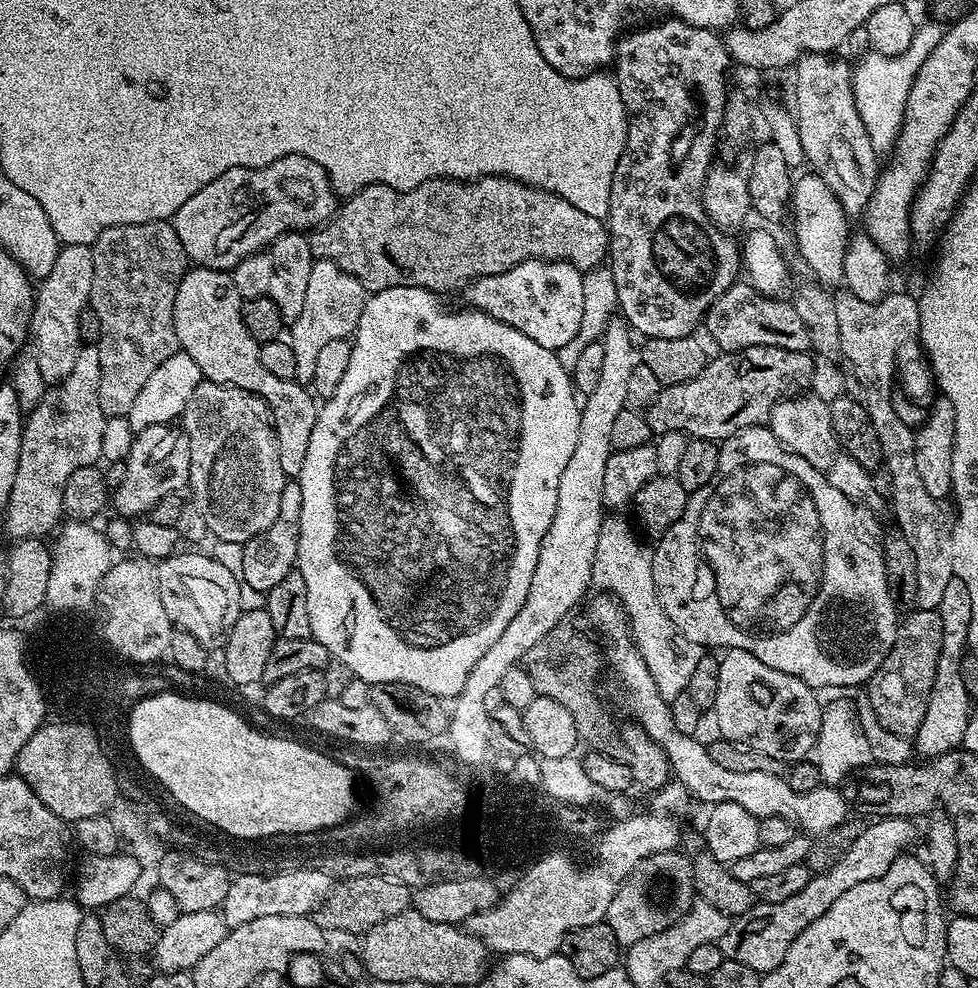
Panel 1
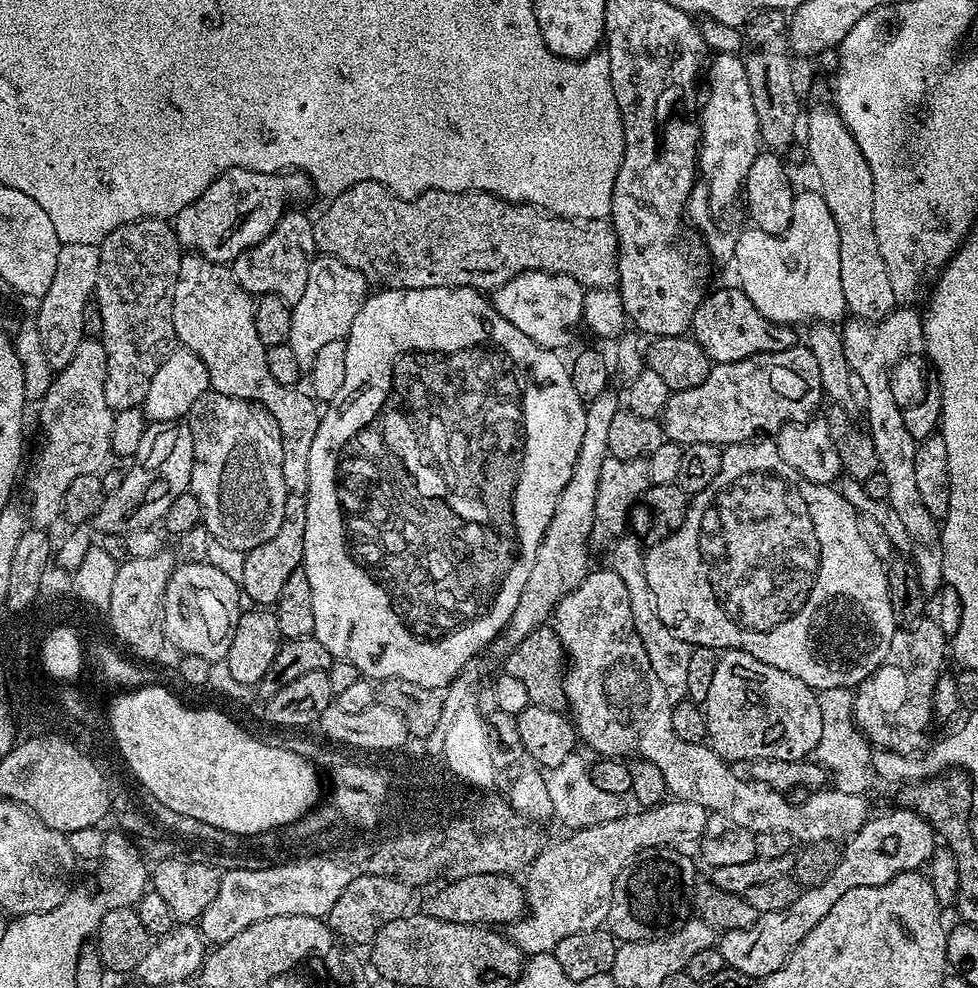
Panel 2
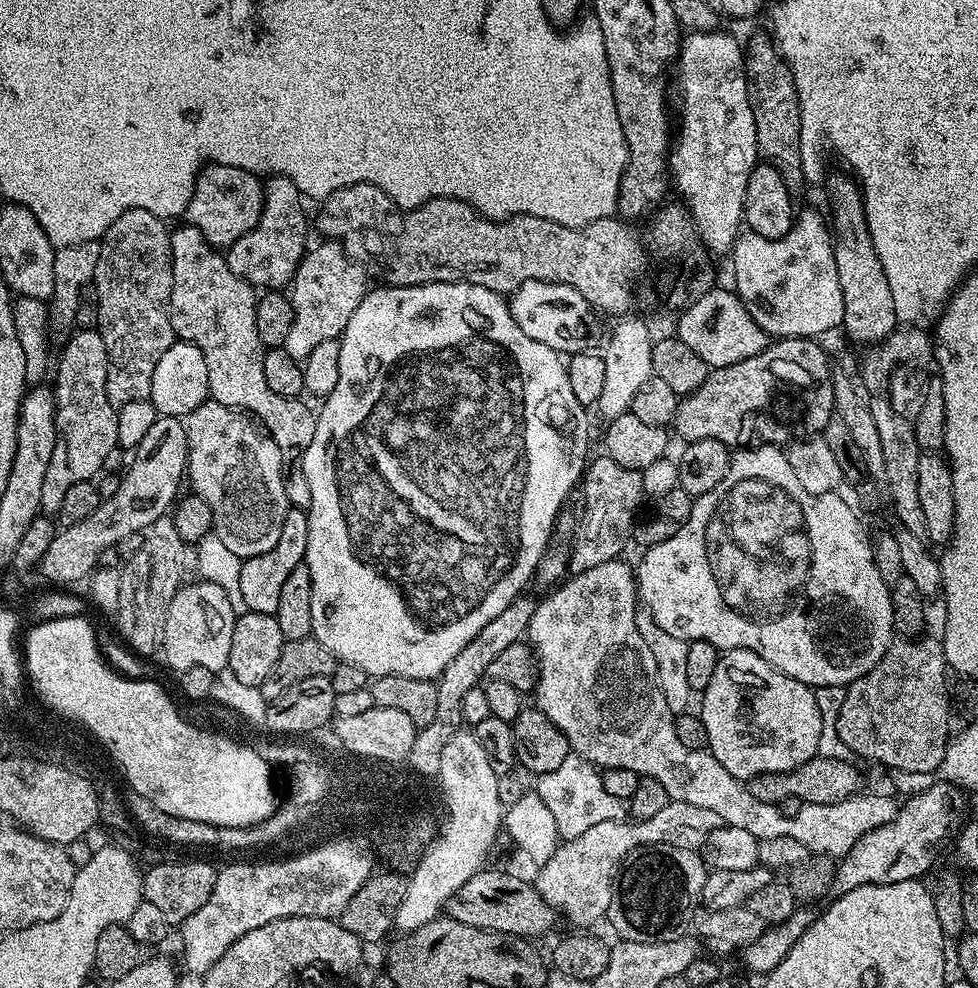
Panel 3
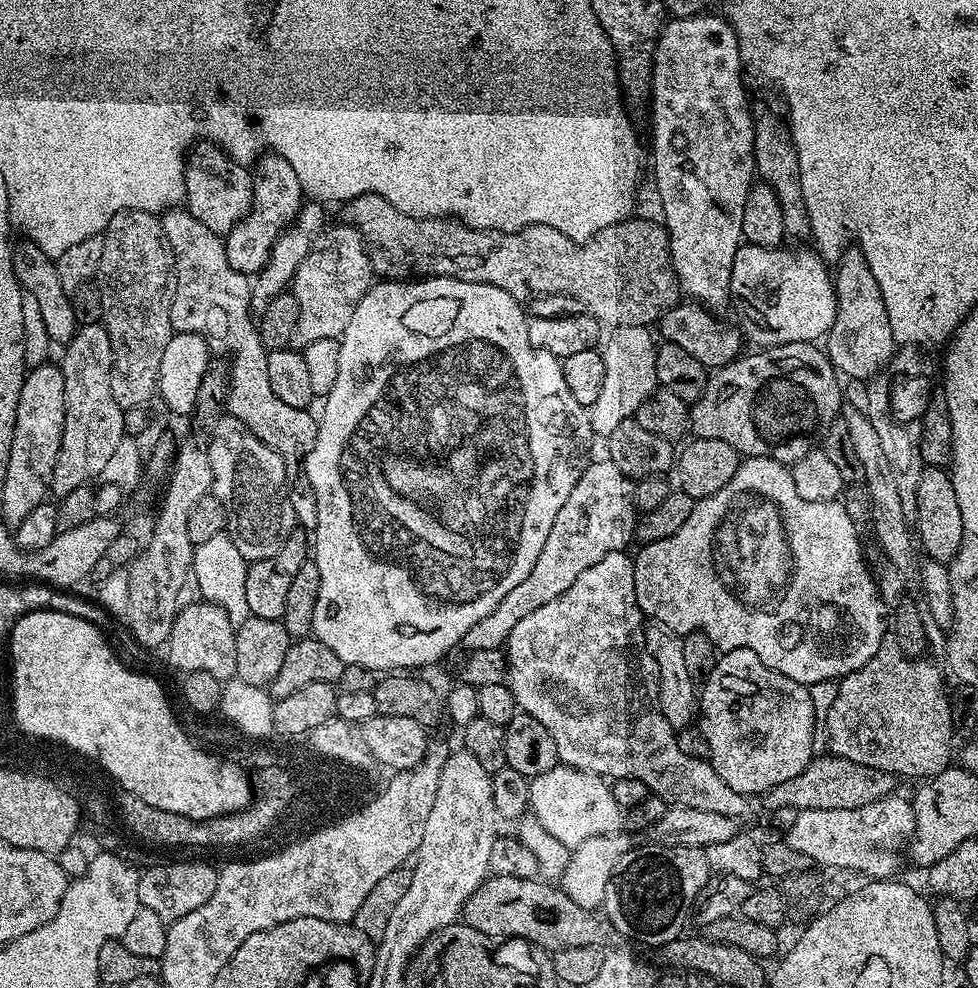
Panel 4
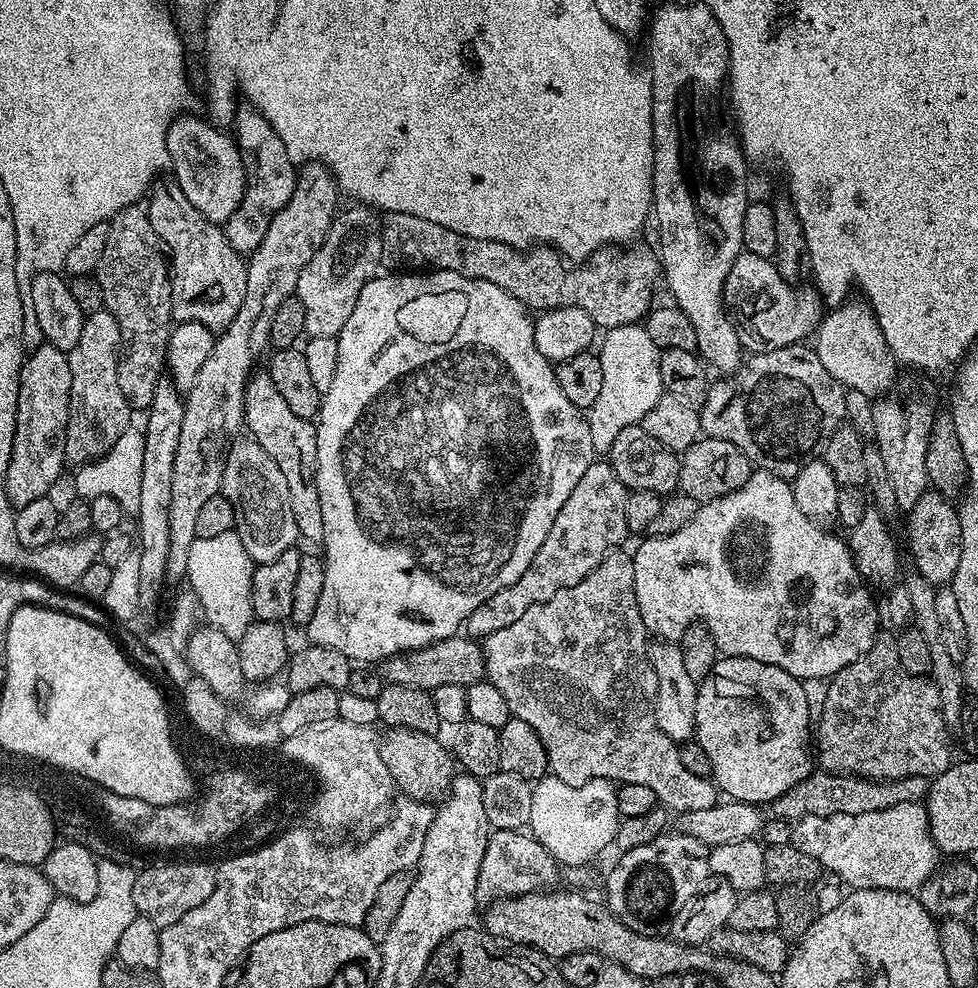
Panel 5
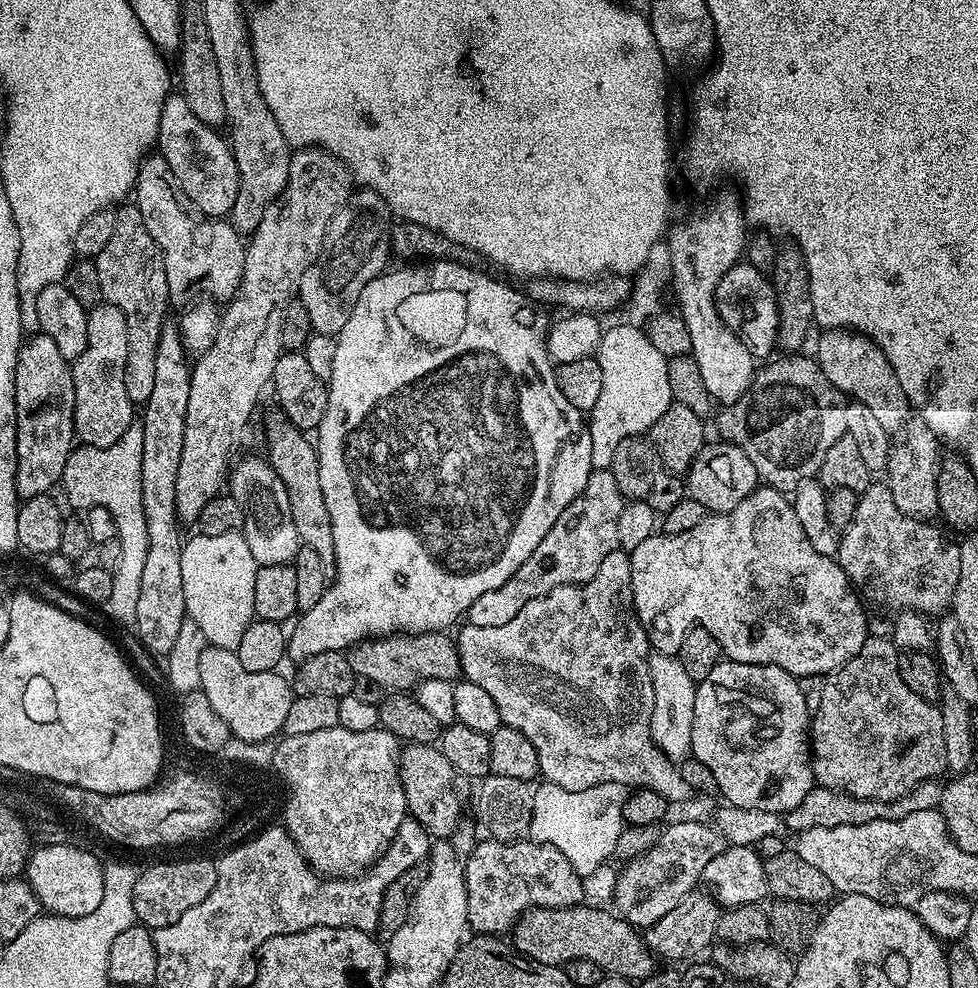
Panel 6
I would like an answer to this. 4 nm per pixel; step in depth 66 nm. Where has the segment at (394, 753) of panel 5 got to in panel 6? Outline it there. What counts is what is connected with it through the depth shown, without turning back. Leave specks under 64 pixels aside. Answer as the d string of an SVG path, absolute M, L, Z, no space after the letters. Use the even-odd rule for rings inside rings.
M408 744L400 753L400 777L408 811L428 831L429 837L447 838L461 827L460 811L470 804L469 781L450 766L436 744Z

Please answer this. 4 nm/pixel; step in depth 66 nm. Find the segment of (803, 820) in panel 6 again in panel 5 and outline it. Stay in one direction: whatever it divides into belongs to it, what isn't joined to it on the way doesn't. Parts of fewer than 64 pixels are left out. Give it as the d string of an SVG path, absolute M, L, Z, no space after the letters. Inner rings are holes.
M812 770L805 780L798 782L786 794L770 805L771 815L778 820L795 822L807 816L833 816L834 814L866 814L898 806L898 802L921 802L928 795L929 777L911 776L901 780L866 780L863 776L850 776L842 772Z

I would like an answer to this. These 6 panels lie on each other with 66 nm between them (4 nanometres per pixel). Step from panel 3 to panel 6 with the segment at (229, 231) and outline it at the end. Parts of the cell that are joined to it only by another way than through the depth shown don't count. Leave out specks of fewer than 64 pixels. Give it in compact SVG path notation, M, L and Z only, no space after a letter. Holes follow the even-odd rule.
M170 94L162 106L162 118L158 126L156 144L158 145L159 155L166 158L170 170L174 170L174 178L178 178L182 190L202 210L207 216L227 217L234 206L234 198L238 198L240 189L240 171L234 162L229 141L220 137L221 133L217 129L211 128L209 124L203 122L194 115L194 110L186 102L183 94Z

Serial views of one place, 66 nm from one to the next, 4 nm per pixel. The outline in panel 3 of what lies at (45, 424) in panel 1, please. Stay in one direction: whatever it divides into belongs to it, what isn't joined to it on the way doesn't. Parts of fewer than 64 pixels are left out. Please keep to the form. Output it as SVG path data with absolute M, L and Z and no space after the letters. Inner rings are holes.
M80 328L72 334L60 356L60 365L54 368L58 435L50 467L46 470L46 482L42 484L40 511L44 514L59 513L66 490L70 490L74 482L99 477L102 472L100 467L107 462L108 455L118 448L118 408L106 394L106 342L102 342L99 331L90 328Z

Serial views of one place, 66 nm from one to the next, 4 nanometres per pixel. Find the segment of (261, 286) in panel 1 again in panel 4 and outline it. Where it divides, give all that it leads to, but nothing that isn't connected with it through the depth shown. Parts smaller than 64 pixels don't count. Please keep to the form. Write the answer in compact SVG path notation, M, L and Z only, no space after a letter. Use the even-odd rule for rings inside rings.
M268 150L257 159L252 174L252 205L250 210L223 237L226 258L230 258L230 266L245 274L255 274L266 266L270 258L270 250L274 242L293 223L300 213L300 205L306 197L302 190L302 182L298 182L298 174L294 174L294 166L286 162L277 152Z

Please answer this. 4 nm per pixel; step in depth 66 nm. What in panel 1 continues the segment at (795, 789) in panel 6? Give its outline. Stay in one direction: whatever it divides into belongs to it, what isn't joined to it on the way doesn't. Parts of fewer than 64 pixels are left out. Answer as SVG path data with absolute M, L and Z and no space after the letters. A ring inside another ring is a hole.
M729 648L719 661L718 698L714 715L716 728L725 741L734 745L761 752L785 762L803 761L813 751L816 736L819 734L822 700L819 700L817 689L806 682L794 678L794 674L782 674L782 670L774 670L774 666L766 666L766 662L758 662L754 654L746 650Z

